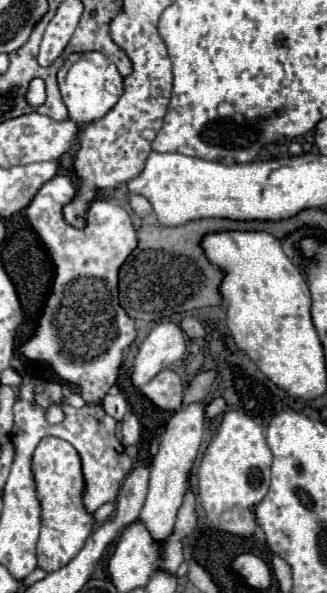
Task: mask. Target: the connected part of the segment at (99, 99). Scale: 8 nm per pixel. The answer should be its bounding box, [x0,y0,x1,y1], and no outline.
[57,51,123,125]

